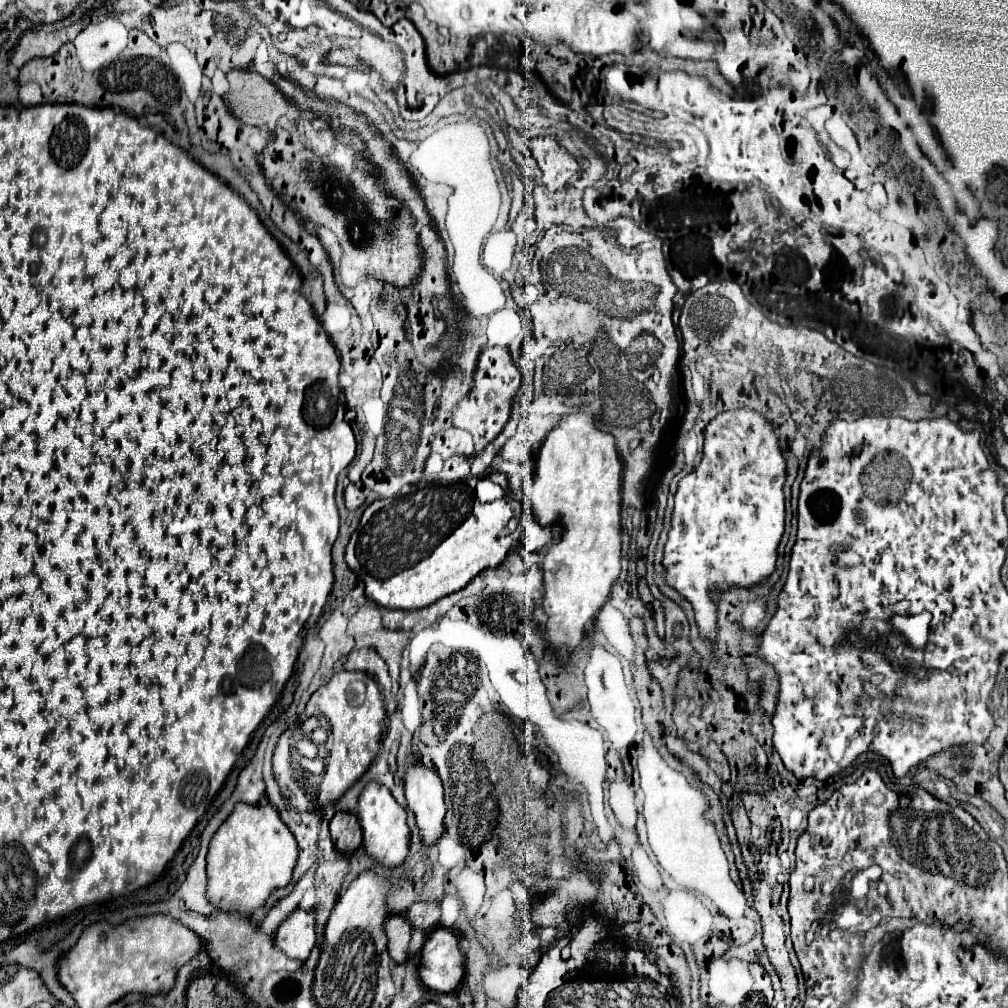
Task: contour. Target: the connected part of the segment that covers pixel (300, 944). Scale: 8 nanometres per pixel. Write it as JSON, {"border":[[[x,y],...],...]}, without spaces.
{"border":[[[297,908],[287,920],[279,926],[275,934],[275,944],[289,958],[307,960],[311,948],[315,946],[315,912]]]}

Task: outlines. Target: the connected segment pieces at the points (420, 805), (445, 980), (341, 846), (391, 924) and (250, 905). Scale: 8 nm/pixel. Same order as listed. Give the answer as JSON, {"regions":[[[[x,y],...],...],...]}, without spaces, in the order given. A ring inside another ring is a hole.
{"regions":[[[[423,762],[407,764],[405,798],[407,806],[415,812],[423,842],[425,844],[435,842],[443,832],[443,818],[445,818],[443,784],[435,768],[429,768]]],[[[437,928],[435,932],[431,932],[427,936],[427,942],[421,950],[421,962],[419,962],[419,976],[423,980],[425,986],[429,986],[431,990],[437,992],[453,992],[465,974],[465,956],[459,948],[459,938],[453,930],[449,928]]],[[[341,812],[335,814],[329,822],[329,830],[331,830],[331,838],[333,844],[339,852],[343,854],[353,854],[359,846],[361,846],[361,826],[355,814],[347,814]]],[[[395,914],[385,922],[385,932],[389,938],[389,944],[387,944],[389,956],[397,964],[403,964],[407,960],[407,954],[409,954],[409,942],[411,942],[413,926],[407,922],[405,916]]],[[[265,800],[255,806],[239,804],[231,812],[231,816],[219,826],[219,830],[211,840],[207,854],[207,878],[209,878],[207,898],[211,900],[213,906],[221,910],[239,910],[249,916],[255,908],[261,908],[267,902],[273,890],[285,888],[291,882],[295,864],[297,864],[297,842],[291,830],[287,830],[287,824],[279,818],[279,812]]]]}

